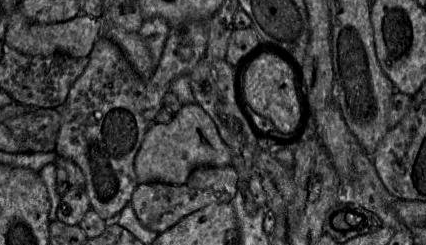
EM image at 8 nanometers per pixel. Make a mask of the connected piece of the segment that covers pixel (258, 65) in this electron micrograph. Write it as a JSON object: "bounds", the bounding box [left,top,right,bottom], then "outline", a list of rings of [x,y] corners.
{"bounds":[243,53,300,135],"outline":[[[263,53],[250,64],[243,79],[243,89],[251,110],[268,117],[276,127],[277,135],[288,135],[295,131],[300,123],[300,102],[297,86],[289,65],[275,54]]]}

